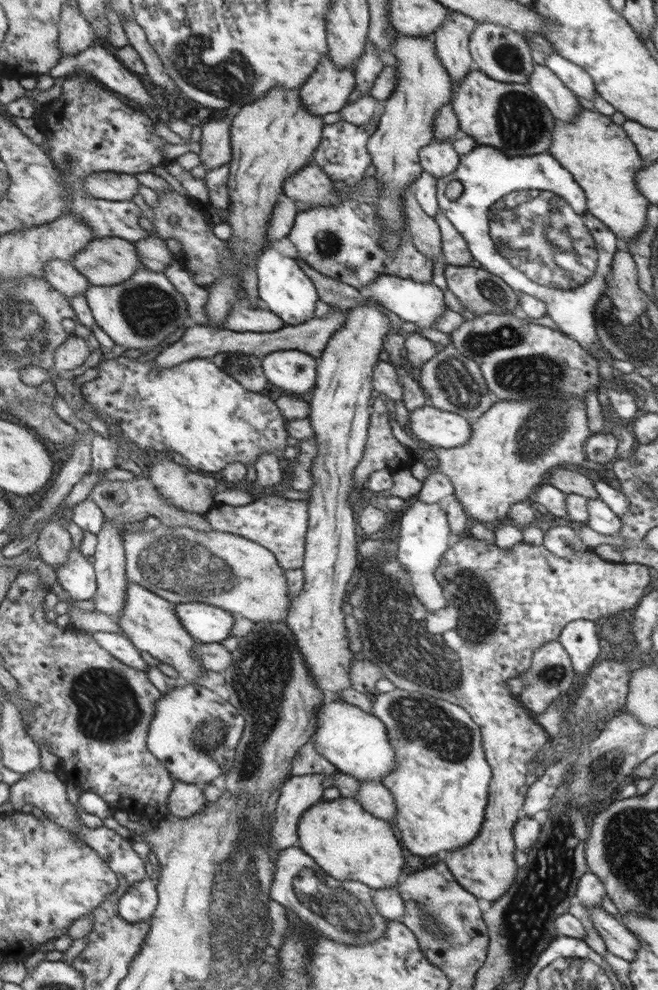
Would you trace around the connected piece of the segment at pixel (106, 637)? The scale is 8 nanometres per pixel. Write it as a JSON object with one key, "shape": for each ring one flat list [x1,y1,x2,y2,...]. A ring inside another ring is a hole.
{"shape":[[95,632,93,635,96,641,98,641,98,645,117,657,118,660,122,661,122,664,129,665,130,668,136,668,136,670,146,673,148,665,140,657,133,641,126,635,122,636,122,634,116,634,116,632]]}

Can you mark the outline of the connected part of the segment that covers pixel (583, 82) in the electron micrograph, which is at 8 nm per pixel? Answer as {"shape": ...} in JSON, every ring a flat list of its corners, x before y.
{"shape":[[550,52,546,56,545,64,561,82,568,88,574,95,582,97,589,101,594,101,597,91,595,85,590,77,590,74,584,68,570,62,558,52]]}

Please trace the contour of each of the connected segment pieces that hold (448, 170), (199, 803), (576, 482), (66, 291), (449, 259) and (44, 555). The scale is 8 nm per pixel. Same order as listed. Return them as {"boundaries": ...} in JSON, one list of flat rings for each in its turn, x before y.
{"boundaries":[[[454,139,432,140,428,146,424,146,420,152,420,165,423,170,430,172,437,179,448,176,456,170,460,155,453,146]],[[174,779,174,788,170,792,169,808,167,814,175,817,190,818,204,812,208,800,202,787,196,784,186,784,182,780]],[[558,467,548,474,545,483,558,488,566,495,575,493,584,496,586,499,599,499,594,480,589,476,582,476,573,467]],[[50,260,44,266,45,280,58,292,62,292,67,299,78,294,85,294,90,288,90,281,80,274,76,267,66,260]],[[440,211,436,214,435,220,441,233,442,256,445,258,446,264,452,266,470,264,474,258,470,254,470,250,468,250,466,241,454,229,450,220]],[[56,520,49,522,41,530,36,546,40,558,56,572,67,564,72,540,68,530,62,526,62,522]]]}

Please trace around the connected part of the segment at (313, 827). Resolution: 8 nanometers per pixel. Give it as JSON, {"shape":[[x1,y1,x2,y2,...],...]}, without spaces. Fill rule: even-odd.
{"shape":[[339,797,334,800,320,800,312,804,298,820,297,846,310,855,322,870,326,871,336,880,352,880,363,882,366,886,375,890,384,890,397,886,405,876,404,852,398,833,393,824,378,818,366,809,354,798]]}

